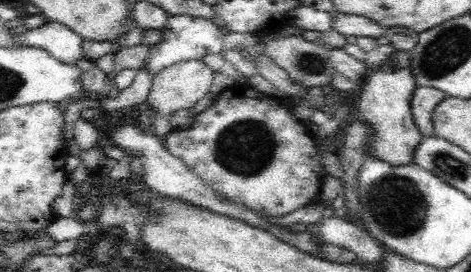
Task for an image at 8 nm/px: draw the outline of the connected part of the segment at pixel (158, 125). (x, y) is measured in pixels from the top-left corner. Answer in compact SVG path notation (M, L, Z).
M201 59L181 61L160 70L152 78L152 86L145 103L153 109L153 117L150 118L153 124L152 133L161 138L165 138L172 133L174 129L170 124L171 116L179 110L190 110L199 100L207 96L210 92L213 77L214 71Z

